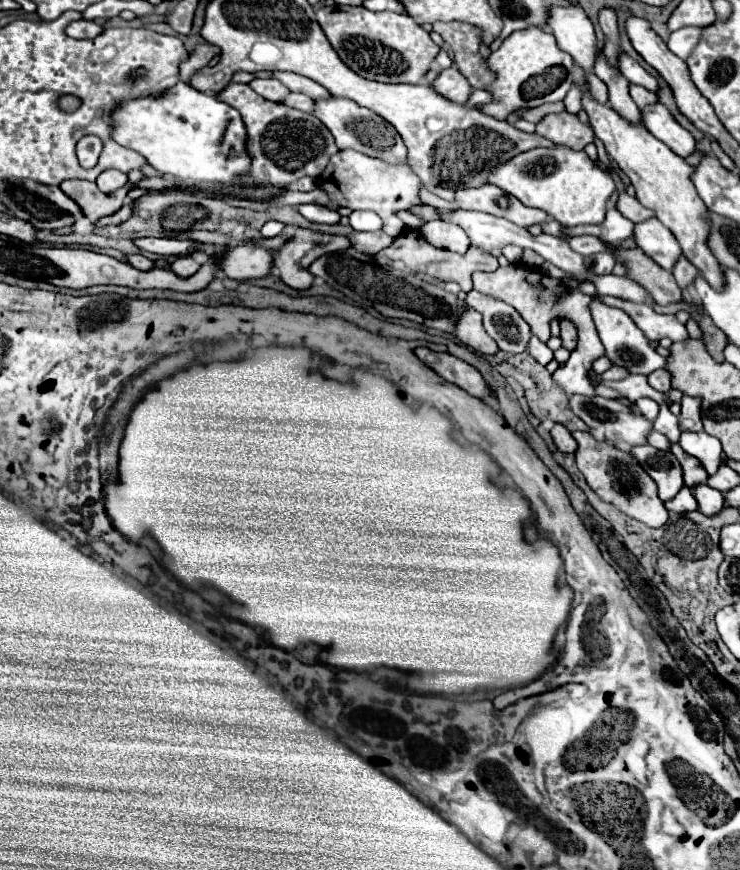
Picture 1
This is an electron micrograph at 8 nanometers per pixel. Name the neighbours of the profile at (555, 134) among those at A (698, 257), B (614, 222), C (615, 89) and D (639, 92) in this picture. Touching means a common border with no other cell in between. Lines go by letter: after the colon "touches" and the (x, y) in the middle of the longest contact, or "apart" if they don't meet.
A: touches (592, 129)
B: apart
C: apart
D: apart

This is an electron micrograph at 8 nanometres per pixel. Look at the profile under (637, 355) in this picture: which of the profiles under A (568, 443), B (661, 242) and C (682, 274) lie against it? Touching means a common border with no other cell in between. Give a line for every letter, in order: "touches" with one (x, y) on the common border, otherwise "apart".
A: apart
B: apart
C: apart

